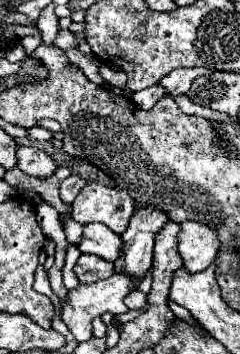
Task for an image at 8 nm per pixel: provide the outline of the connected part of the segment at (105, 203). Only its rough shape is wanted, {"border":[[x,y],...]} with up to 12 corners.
{"border":[[96,182],[72,202],[76,222],[102,222],[116,234],[128,228],[128,192]]}

